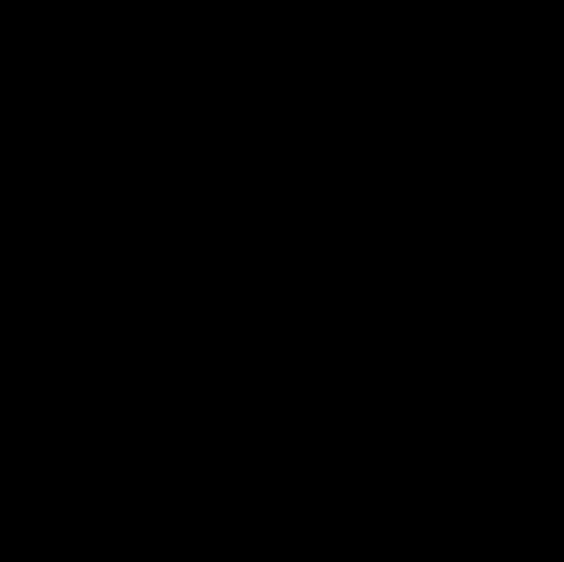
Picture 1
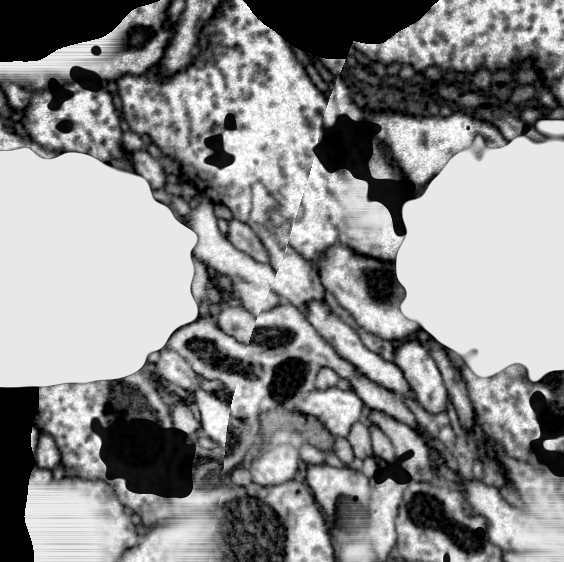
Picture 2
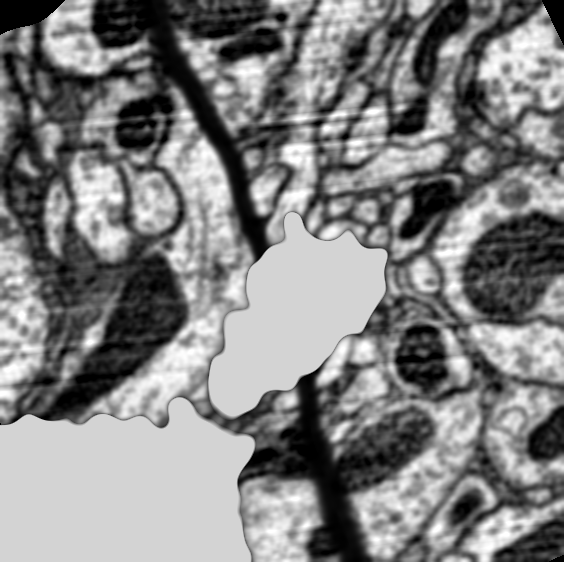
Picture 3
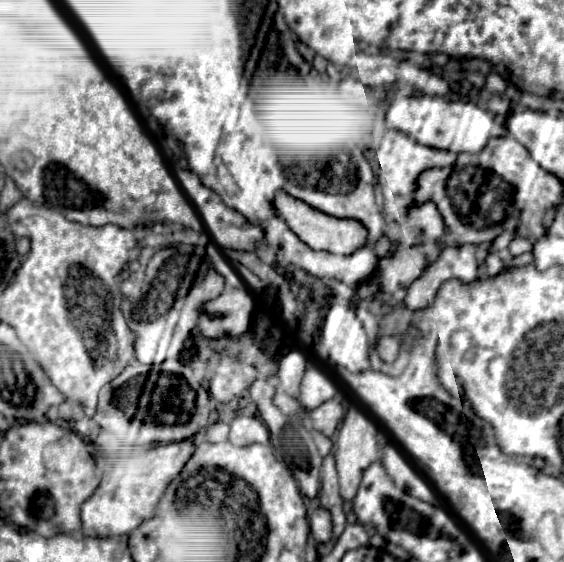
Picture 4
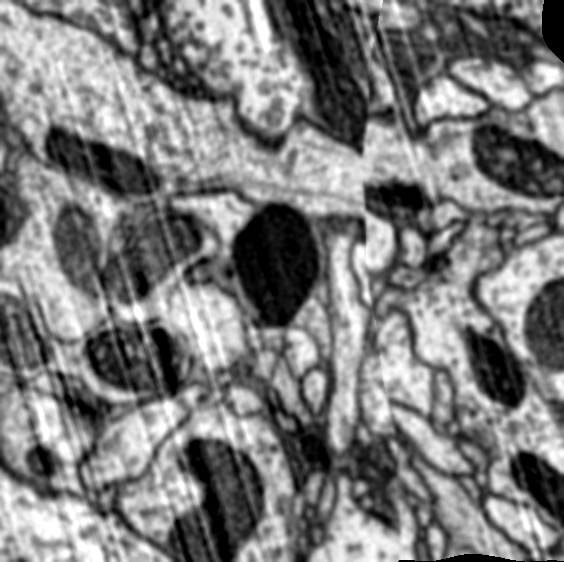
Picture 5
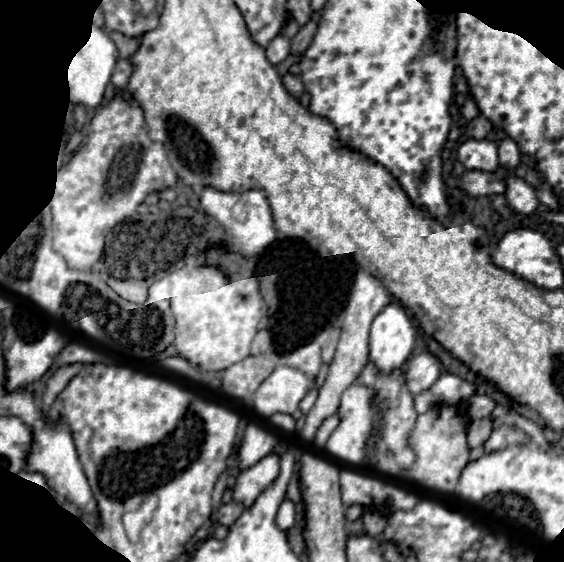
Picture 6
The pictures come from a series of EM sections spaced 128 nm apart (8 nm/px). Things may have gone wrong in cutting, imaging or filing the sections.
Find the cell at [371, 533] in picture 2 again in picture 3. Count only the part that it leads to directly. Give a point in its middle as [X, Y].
[394, 162]

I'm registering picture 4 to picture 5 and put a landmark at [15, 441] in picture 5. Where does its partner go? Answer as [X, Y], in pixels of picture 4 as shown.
[22, 492]

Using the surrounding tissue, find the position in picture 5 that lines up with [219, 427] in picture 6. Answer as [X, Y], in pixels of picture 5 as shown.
[268, 464]

